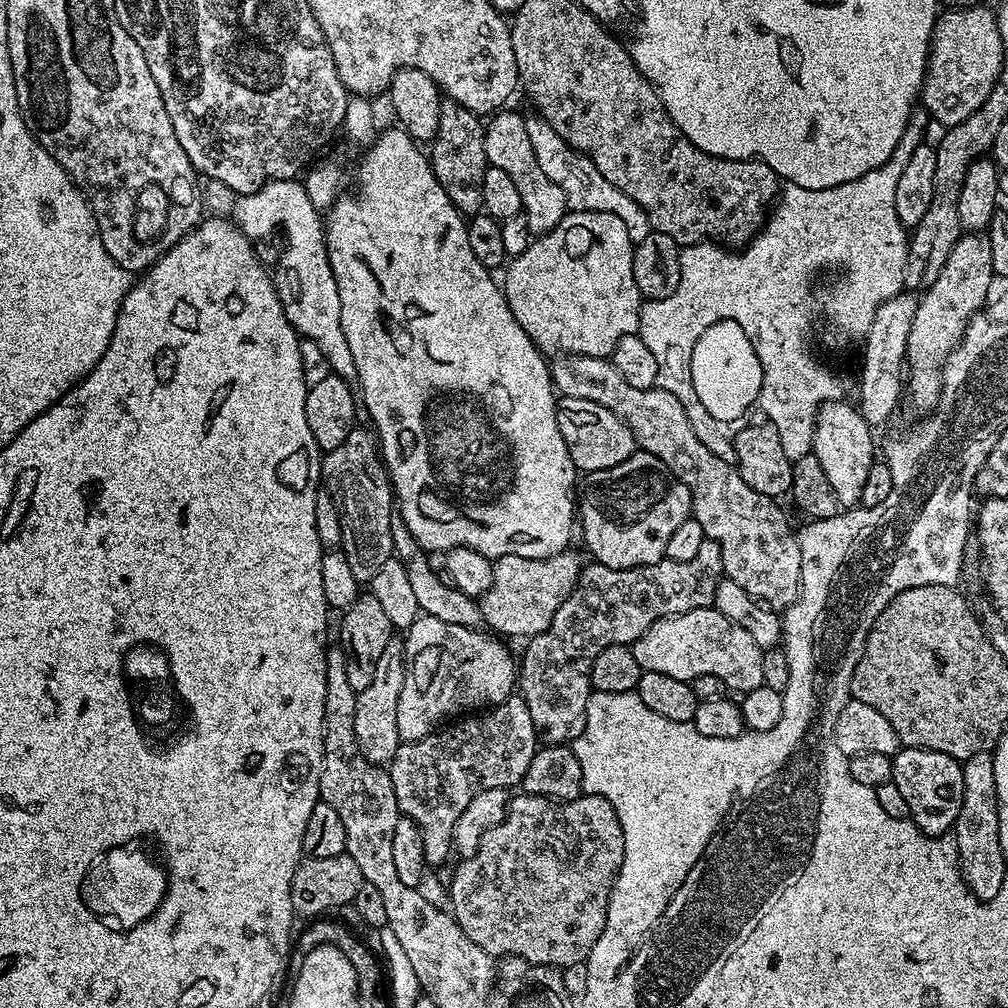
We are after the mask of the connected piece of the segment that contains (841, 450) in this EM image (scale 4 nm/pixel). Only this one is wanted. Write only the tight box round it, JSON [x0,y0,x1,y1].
[811,400,877,509]

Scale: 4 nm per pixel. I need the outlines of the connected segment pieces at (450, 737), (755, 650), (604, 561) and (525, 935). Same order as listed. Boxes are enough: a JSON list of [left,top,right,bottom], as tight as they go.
[[390,694,538,866],[632,607,765,694],[578,450,692,568],[448,794,624,970]]

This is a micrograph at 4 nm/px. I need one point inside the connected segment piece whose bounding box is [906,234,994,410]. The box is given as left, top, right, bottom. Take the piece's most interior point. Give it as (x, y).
(942, 316)

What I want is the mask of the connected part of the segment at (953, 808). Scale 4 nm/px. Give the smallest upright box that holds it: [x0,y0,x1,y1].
[890,746,963,836]

